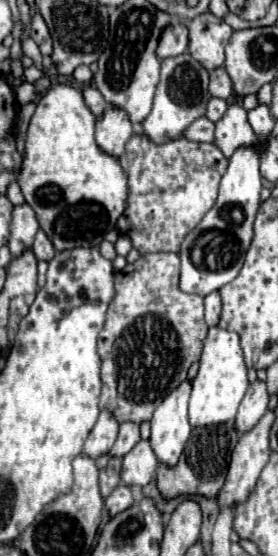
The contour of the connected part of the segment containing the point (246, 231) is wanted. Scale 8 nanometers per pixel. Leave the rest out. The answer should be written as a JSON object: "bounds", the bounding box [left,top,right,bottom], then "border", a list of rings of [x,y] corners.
{"bounds":[180,149,262,297],"border":[[[238,149],[220,181],[220,191],[214,207],[204,215],[192,233],[188,233],[180,247],[180,289],[206,297],[230,283],[244,265],[244,255],[252,243],[252,223],[260,207],[262,175],[256,149]]]}

